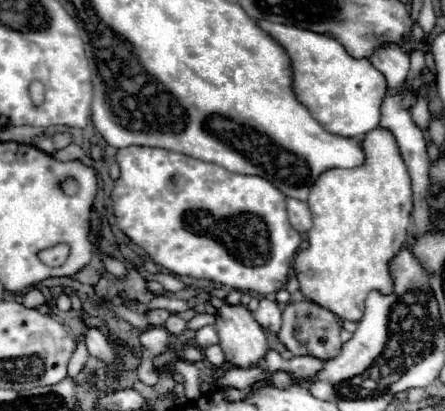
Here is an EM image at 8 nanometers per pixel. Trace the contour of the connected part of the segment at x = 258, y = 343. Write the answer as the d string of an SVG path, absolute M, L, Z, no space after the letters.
M222 303L216 313L220 347L232 365L256 365L268 351L264 329L244 305Z

